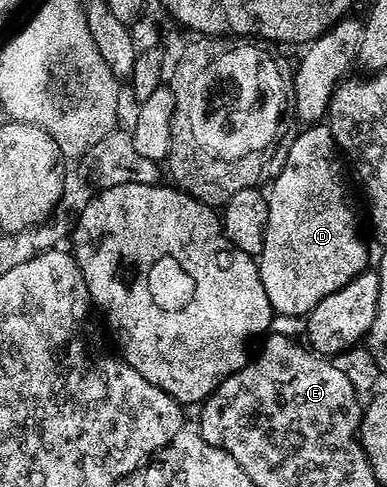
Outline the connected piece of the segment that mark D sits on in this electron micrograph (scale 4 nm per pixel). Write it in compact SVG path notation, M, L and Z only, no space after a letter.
M319 122L309 128L311 129L290 146L289 161L277 176L275 215L265 235L265 248L259 257L261 281L278 317L308 317L319 306L319 302L345 288L366 271L368 264L365 263L369 260L357 212L349 201L348 190L345 189L345 172L341 169L343 156L338 149L337 140L328 123Z

